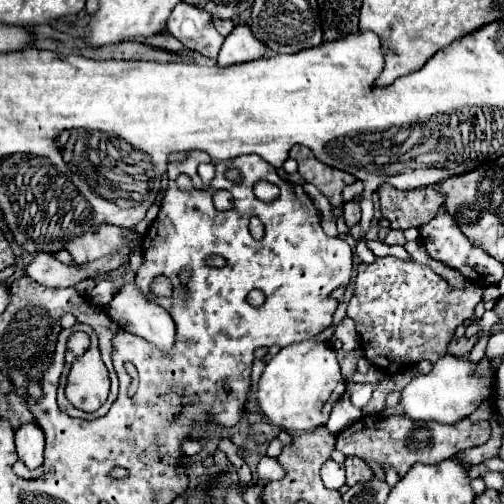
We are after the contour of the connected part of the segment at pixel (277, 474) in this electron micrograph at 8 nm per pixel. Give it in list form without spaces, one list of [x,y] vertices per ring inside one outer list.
[[[264,456],[260,462],[258,462],[258,468],[256,468],[256,474],[260,480],[280,480],[284,476],[284,470],[282,466],[270,458],[270,456]]]

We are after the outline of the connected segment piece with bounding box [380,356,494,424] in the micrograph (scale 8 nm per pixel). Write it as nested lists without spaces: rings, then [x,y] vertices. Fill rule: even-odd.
[[[456,356],[440,358],[428,374],[414,376],[410,384],[404,386],[404,390],[400,392],[398,404],[394,408],[384,406],[380,410],[380,416],[388,418],[392,414],[402,414],[402,416],[410,416],[412,420],[440,422],[440,424],[456,424],[458,420],[464,420],[468,414],[472,414],[478,408],[480,402],[484,402],[490,396],[492,386],[494,386],[492,374],[486,380],[480,380],[474,368],[476,364],[470,364],[466,358],[456,358]]]

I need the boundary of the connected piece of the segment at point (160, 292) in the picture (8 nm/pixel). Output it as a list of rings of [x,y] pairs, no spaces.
[[[165,276],[155,278],[155,290],[151,290],[156,297],[170,297],[173,292],[173,286]]]

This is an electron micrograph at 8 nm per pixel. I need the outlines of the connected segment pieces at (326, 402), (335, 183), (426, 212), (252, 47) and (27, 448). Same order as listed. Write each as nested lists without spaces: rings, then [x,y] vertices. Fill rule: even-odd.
[[[304,340],[282,348],[276,356],[270,358],[260,376],[256,400],[272,424],[292,432],[306,432],[326,424],[332,402],[336,402],[344,390],[346,384],[340,376],[334,348],[324,342]]]
[[[300,144],[290,148],[290,158],[294,158],[298,162],[298,174],[306,182],[314,184],[330,200],[330,204],[334,208],[340,208],[344,204],[342,190],[344,190],[344,186],[356,182],[354,176],[350,176],[348,172],[342,172],[338,168],[332,168],[328,164],[318,162],[318,158],[312,156],[310,148],[300,146]]]
[[[382,184],[378,188],[380,194],[380,210],[386,220],[390,220],[390,228],[420,228],[430,222],[440,210],[444,196],[434,188],[416,188],[416,190],[398,190],[390,188],[390,184]]]
[[[236,26],[224,40],[222,50],[218,54],[218,66],[232,66],[250,60],[258,60],[264,56],[264,46],[254,38],[248,26]]]
[[[22,424],[16,430],[16,454],[30,470],[42,466],[42,462],[44,462],[44,432],[38,424]]]

